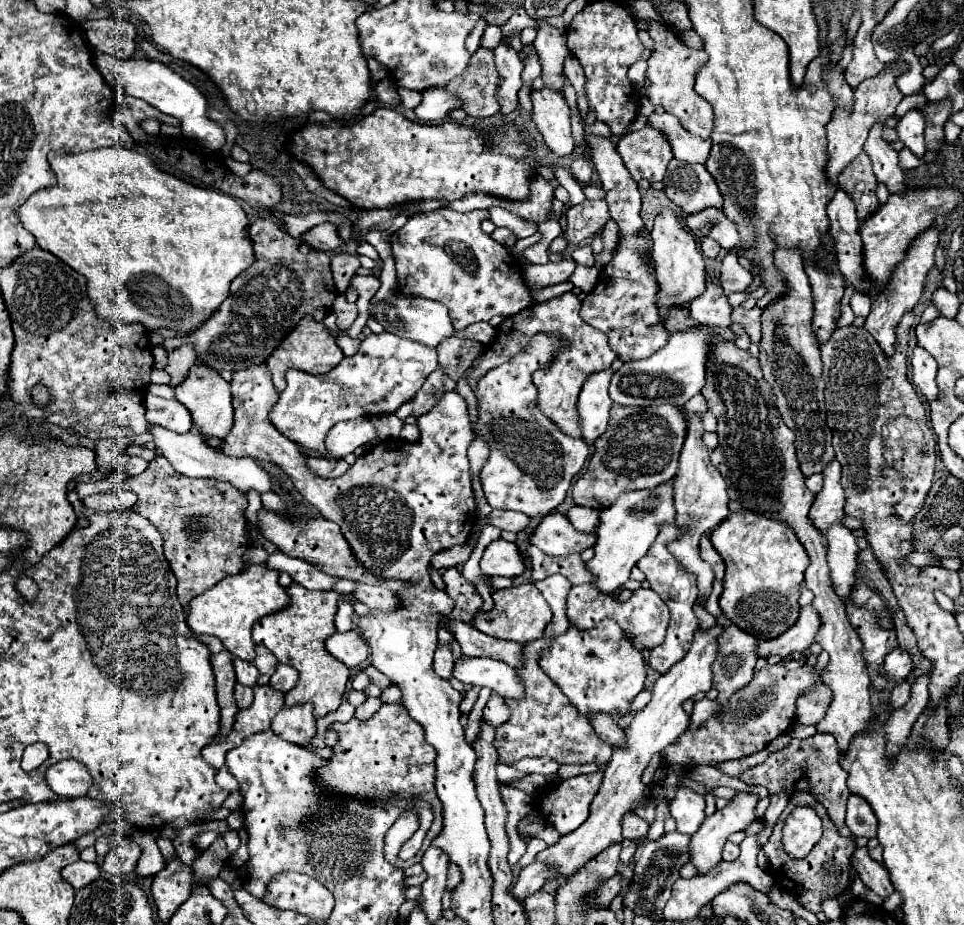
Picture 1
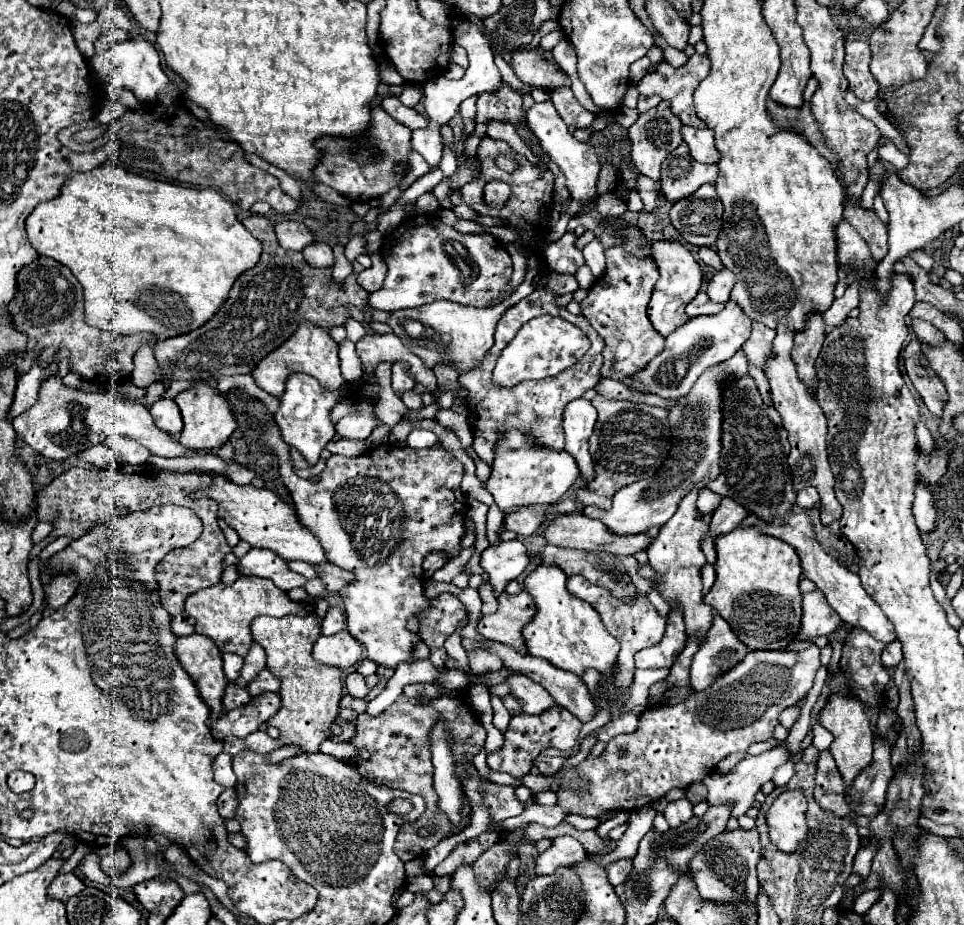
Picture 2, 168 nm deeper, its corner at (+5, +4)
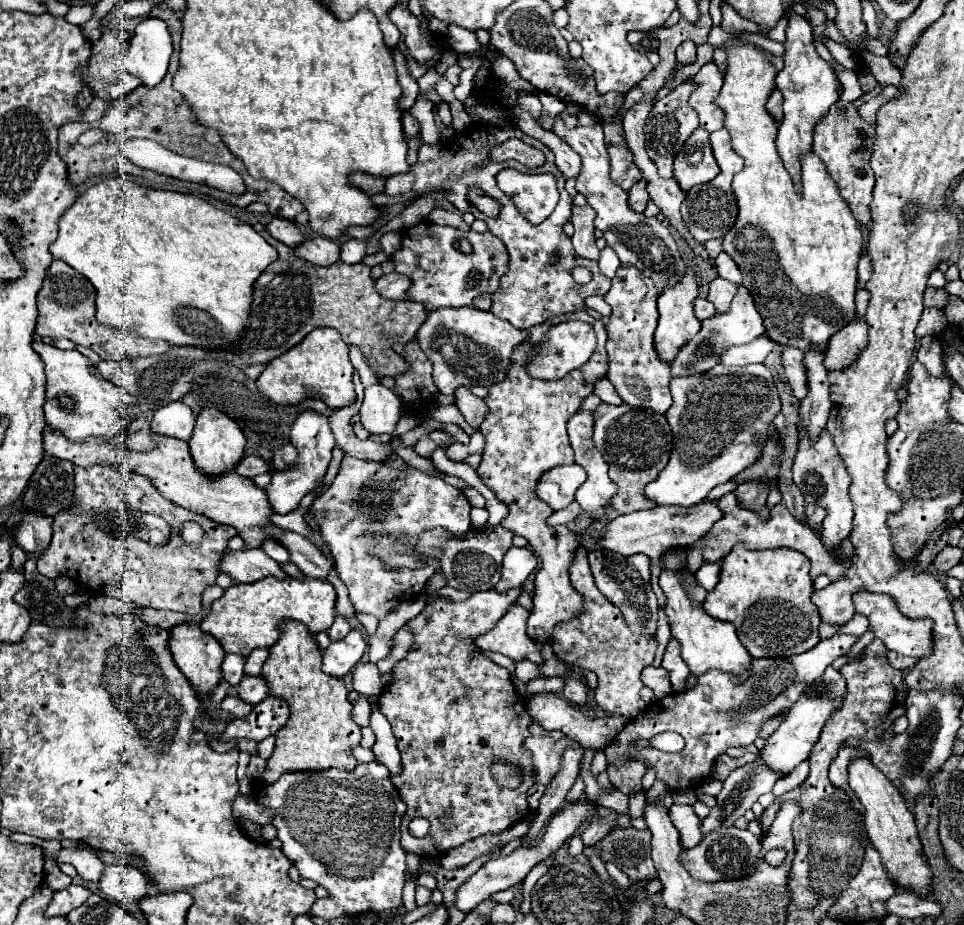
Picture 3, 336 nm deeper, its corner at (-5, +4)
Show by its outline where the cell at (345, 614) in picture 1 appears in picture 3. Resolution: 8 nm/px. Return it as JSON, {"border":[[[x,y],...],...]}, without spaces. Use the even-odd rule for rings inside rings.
{"border":[[[336,617],[336,621],[334,621],[334,625],[328,629],[328,637],[330,637],[330,641],[340,641],[340,639],[344,639],[348,633],[350,633],[350,623],[344,619],[344,617]]]}

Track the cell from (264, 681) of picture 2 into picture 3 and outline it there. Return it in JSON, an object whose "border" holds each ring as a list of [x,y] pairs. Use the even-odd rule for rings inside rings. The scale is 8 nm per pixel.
{"border":[[[244,675],[244,681],[240,681],[238,685],[238,695],[244,697],[244,701],[248,701],[250,705],[256,705],[268,697],[268,685],[262,677]]]}

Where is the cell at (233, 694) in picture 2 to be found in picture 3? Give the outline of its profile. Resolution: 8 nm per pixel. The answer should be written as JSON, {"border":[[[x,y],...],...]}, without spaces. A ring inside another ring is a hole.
{"border":[[[226,697],[224,701],[222,701],[222,709],[224,711],[228,711],[234,719],[238,717],[246,717],[250,711],[252,711],[252,705],[250,703],[246,703],[246,701],[242,701],[240,697]]]}

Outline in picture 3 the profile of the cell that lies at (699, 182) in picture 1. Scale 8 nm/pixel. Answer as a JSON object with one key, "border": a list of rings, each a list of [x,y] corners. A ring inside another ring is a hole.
{"border":[[[696,129],[682,151],[674,159],[674,177],[682,191],[692,189],[694,185],[708,183],[720,173],[720,167],[712,155],[710,133],[706,129]]]}

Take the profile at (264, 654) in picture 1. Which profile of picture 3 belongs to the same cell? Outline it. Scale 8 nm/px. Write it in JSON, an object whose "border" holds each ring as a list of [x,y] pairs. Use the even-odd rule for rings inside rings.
{"border":[[[256,649],[256,651],[252,651],[252,653],[250,653],[250,657],[248,657],[248,661],[246,661],[244,675],[252,675],[252,677],[260,675],[262,665],[264,665],[264,661],[266,661],[266,657],[268,657],[268,649]]]}

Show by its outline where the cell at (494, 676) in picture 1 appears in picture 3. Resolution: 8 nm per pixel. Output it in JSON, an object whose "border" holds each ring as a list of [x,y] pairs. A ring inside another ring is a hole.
{"border":[[[540,693],[540,695],[532,697],[528,701],[528,713],[544,729],[560,729],[560,731],[564,731],[566,737],[576,741],[582,749],[592,749],[592,751],[604,751],[610,745],[610,741],[616,737],[616,733],[620,733],[620,729],[624,729],[624,725],[628,723],[626,717],[588,719],[576,707],[572,707],[568,701],[564,701],[560,695],[554,695],[554,693]]]}

